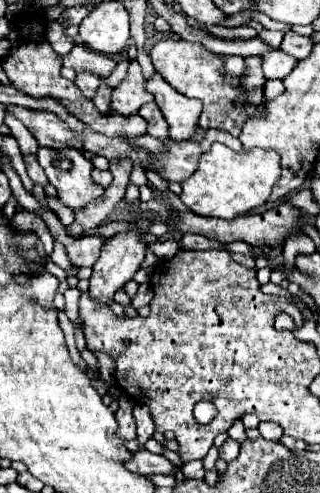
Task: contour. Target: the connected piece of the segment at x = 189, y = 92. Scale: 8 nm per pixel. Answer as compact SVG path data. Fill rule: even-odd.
M160 40L152 50L150 50L152 64L156 72L180 94L186 98L198 98L204 104L204 114L200 124L210 126L218 124L218 128L230 132L232 136L240 136L240 128L244 126L244 120L248 116L262 116L264 114L264 104L268 102L266 98L260 104L246 106L246 108L234 108L234 102L240 98L240 84L228 84L228 70L226 70L226 56L212 54L206 50L202 44L196 42L186 42L186 40ZM214 116L222 116L222 120L214 120Z

